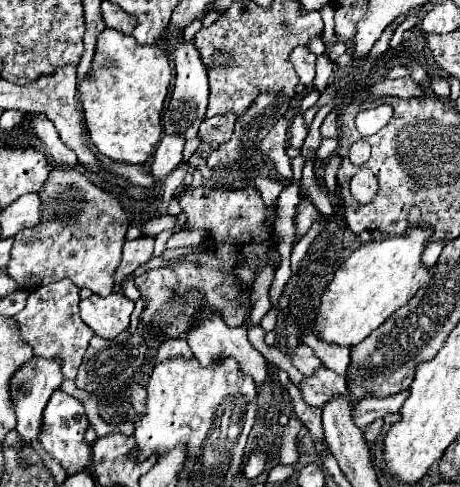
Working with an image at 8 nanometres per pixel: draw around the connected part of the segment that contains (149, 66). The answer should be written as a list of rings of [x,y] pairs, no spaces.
[[[115,29],[97,37],[93,67],[85,81],[77,83],[89,137],[101,155],[125,163],[145,163],[161,137],[161,109],[171,83],[171,67],[163,49],[139,45]]]

